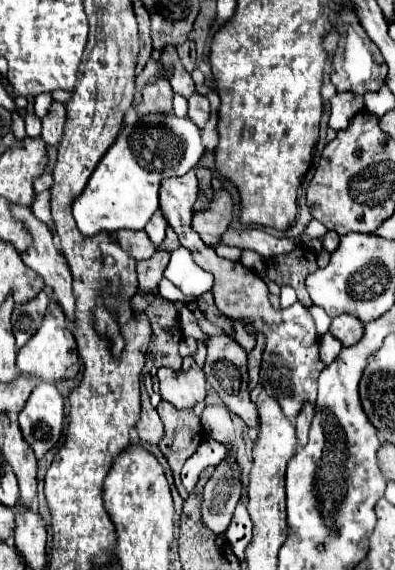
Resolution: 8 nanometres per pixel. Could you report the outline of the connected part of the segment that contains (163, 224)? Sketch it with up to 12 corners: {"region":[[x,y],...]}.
{"region":[[157,211],[145,233],[155,247],[163,243],[167,221]]}

